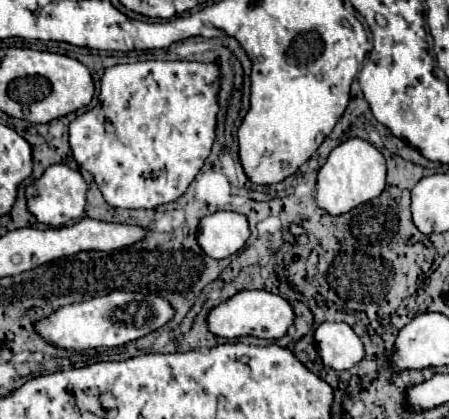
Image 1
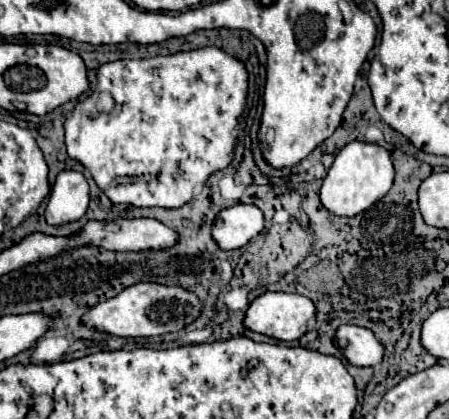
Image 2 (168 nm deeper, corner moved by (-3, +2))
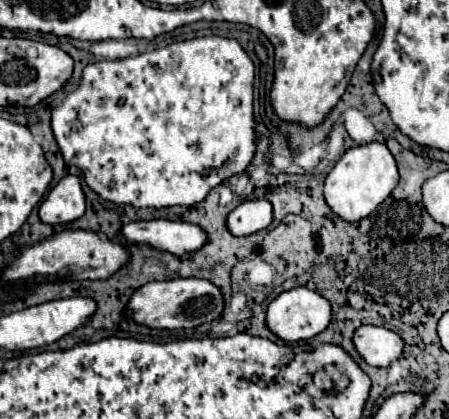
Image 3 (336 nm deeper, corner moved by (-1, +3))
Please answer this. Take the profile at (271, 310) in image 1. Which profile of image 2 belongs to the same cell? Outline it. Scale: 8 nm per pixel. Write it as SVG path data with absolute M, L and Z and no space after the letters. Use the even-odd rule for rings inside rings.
M265 291L263 295L259 295L257 299L251 301L245 317L243 317L243 327L263 333L267 337L279 339L279 341L295 341L299 339L305 329L307 329L307 321L315 317L315 305L311 299L297 295L297 293L271 293Z

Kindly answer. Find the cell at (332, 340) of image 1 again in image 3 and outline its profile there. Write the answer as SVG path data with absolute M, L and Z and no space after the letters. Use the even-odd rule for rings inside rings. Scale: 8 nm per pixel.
M379 326L357 328L353 342L369 366L389 366L401 356L405 346L397 332Z

